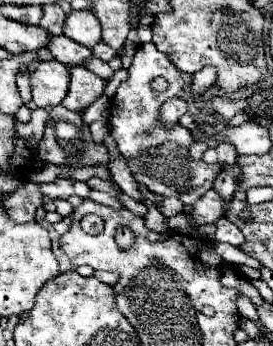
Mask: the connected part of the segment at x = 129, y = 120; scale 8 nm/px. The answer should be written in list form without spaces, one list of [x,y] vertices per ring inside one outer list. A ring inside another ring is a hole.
[[[141,44],[133,56],[133,64],[129,68],[129,78],[125,82],[121,82],[117,94],[113,96],[111,102],[111,110],[109,110],[109,122],[111,122],[111,136],[117,142],[117,148],[123,156],[127,158],[137,158],[141,156],[141,152],[145,148],[151,148],[153,144],[163,144],[165,140],[173,140],[177,144],[185,144],[187,148],[193,144],[193,134],[183,128],[183,126],[175,126],[173,130],[167,130],[157,120],[159,116],[159,108],[167,98],[175,98],[179,96],[179,92],[183,90],[185,80],[183,80],[183,72],[177,72],[177,68],[167,60],[165,54],[157,52],[155,44]],[[155,78],[165,78],[169,82],[169,88],[165,92],[157,92],[151,88],[151,82]]]

